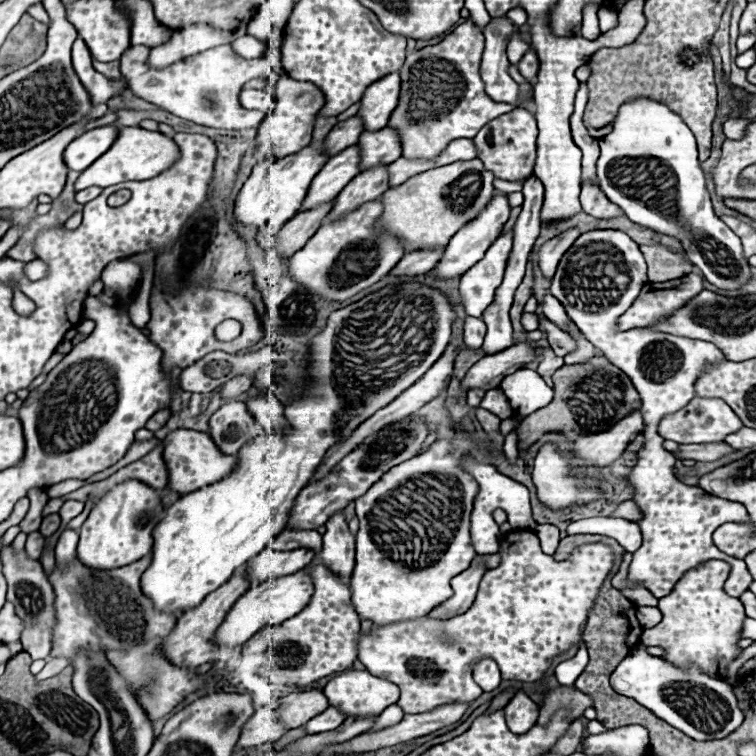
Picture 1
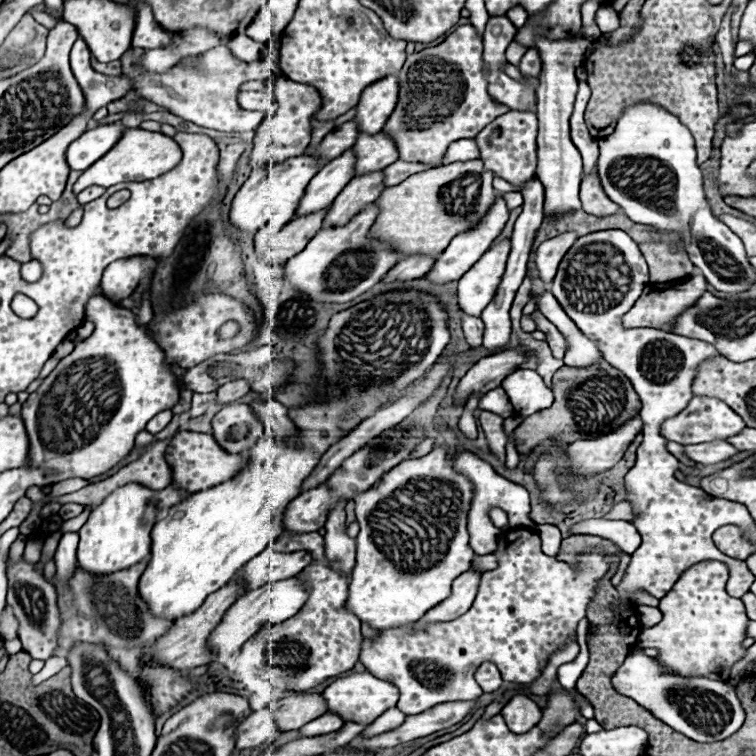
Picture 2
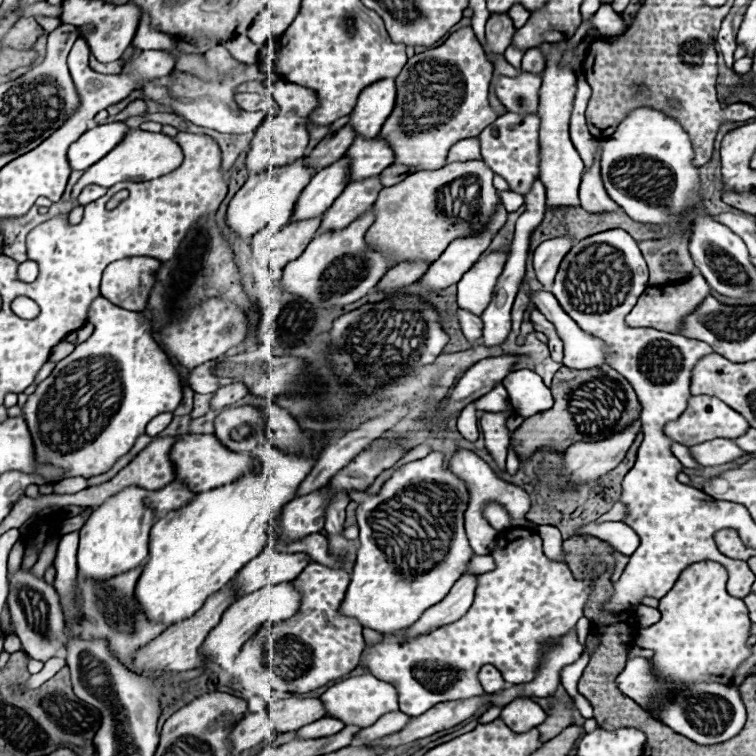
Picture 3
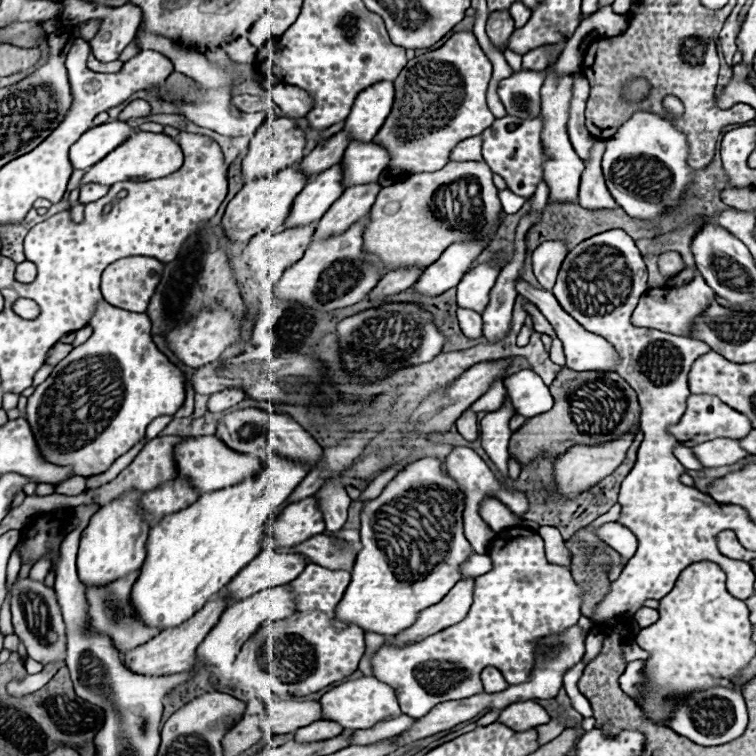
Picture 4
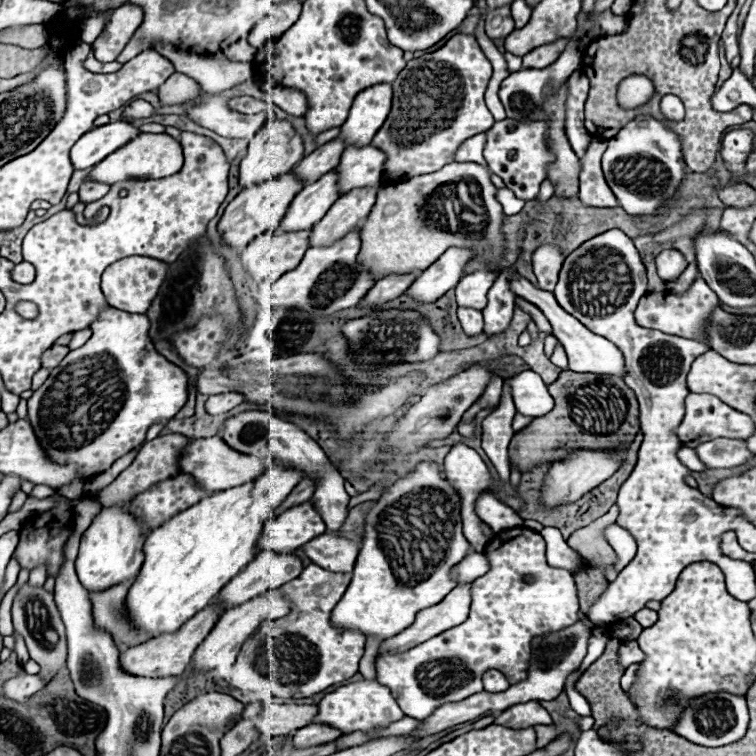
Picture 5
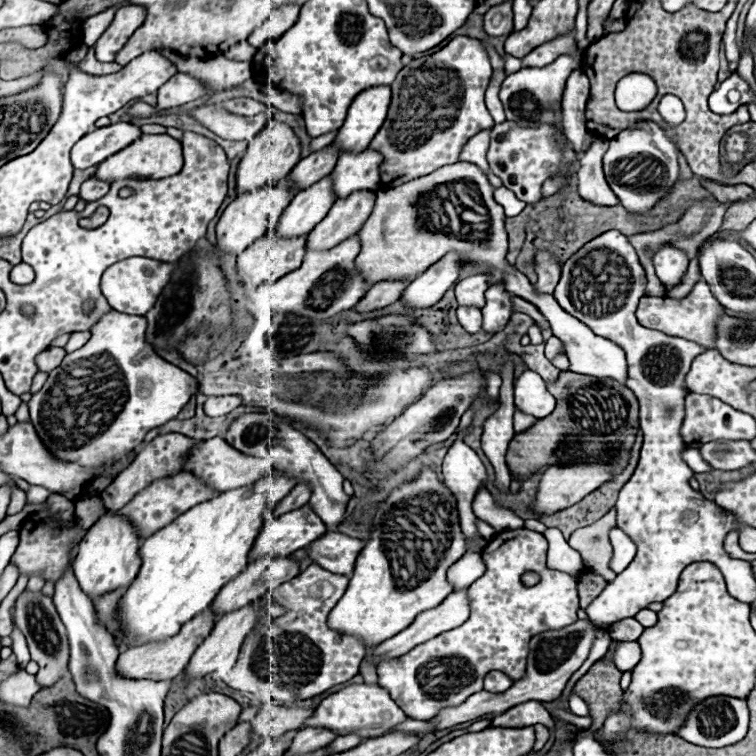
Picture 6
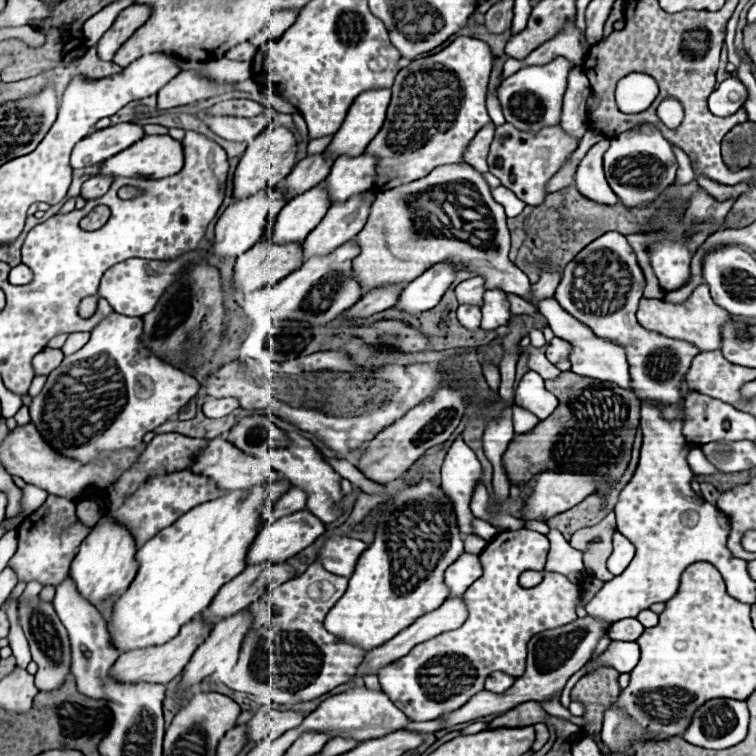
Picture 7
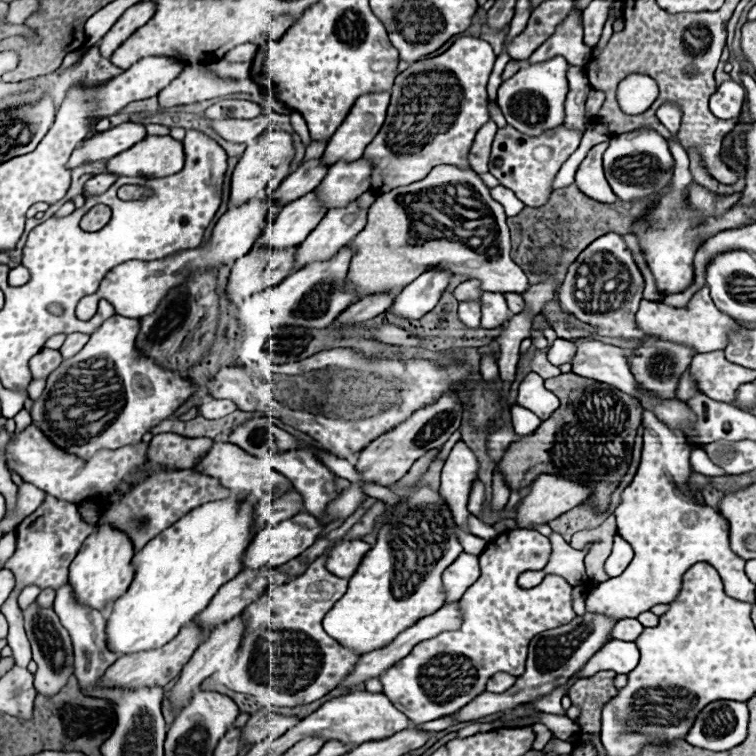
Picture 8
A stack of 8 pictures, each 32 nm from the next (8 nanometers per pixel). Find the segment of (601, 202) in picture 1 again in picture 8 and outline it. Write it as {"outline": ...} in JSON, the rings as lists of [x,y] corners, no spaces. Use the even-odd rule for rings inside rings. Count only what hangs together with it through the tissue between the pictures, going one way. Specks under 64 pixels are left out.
{"outline":[[[609,142],[597,144],[586,154],[582,164],[578,166],[576,172],[576,186],[588,196],[598,202],[614,202],[618,200],[616,194],[610,190],[604,170],[602,170],[602,154],[609,146]]]}

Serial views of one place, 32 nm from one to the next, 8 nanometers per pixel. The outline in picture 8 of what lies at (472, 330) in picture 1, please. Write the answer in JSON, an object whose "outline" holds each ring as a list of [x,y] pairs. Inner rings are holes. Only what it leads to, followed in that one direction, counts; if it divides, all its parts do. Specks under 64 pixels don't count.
{"outline":[[[460,302],[458,318],[470,328],[478,328],[480,326],[480,304],[478,302]]]}

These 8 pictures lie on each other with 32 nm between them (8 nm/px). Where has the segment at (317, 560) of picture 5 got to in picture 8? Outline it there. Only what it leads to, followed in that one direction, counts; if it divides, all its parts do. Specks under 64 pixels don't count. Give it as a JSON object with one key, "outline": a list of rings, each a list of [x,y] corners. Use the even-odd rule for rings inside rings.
{"outline":[[[336,540],[326,548],[326,568],[340,576],[340,578],[352,578],[362,556],[370,550],[370,544],[358,540],[358,542],[342,542]]]}

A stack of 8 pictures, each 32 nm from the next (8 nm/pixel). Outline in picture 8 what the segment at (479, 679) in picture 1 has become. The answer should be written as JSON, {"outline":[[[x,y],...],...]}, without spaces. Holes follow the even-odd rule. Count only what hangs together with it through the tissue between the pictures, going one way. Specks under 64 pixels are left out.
{"outline":[[[498,672],[498,674],[494,674],[494,676],[486,682],[486,690],[488,690],[488,692],[494,692],[494,694],[502,694],[502,692],[506,692],[510,686],[514,686],[514,682],[516,682],[516,676]]]}

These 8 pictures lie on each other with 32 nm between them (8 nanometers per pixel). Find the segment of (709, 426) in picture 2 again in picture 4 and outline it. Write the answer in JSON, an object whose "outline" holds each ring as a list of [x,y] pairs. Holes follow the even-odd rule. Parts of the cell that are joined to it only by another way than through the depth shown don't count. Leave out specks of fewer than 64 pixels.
{"outline":[[[690,394],[688,408],[682,414],[680,422],[670,426],[670,434],[674,438],[678,438],[678,442],[688,446],[688,448],[692,448],[696,444],[702,444],[702,442],[708,442],[708,440],[714,440],[714,438],[734,438],[734,440],[738,440],[738,438],[744,438],[750,430],[752,430],[752,424],[744,414],[732,410],[722,400],[718,400],[716,396],[710,396],[710,394]]]}

